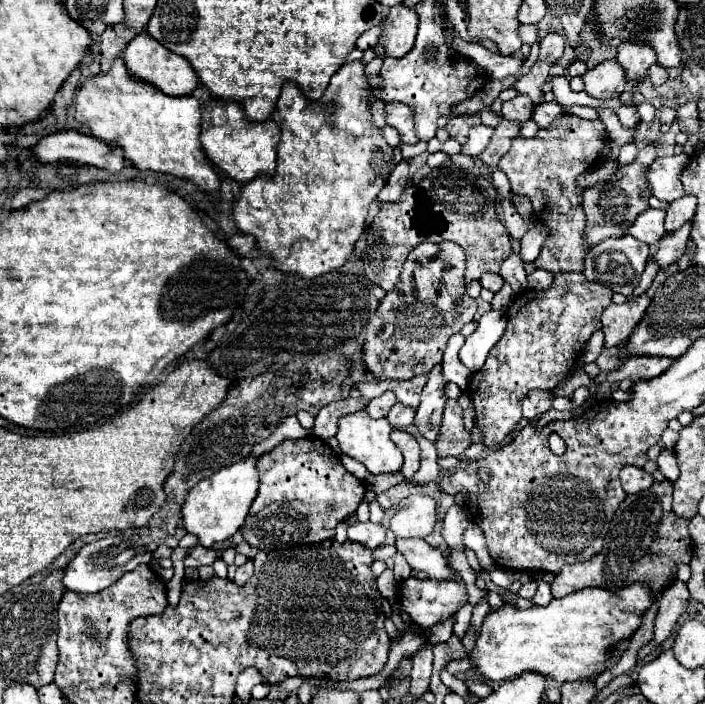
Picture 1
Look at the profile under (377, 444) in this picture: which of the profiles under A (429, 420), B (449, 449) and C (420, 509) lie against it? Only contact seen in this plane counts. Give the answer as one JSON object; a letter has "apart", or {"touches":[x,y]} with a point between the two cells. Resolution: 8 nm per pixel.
{"A":"apart","B":"apart","C":"apart"}

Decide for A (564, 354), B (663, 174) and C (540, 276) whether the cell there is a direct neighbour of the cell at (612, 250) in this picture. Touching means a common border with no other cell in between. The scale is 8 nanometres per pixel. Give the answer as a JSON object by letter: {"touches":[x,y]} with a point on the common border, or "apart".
{"A":{"touches":[598,282]},"B":"apart","C":"apart"}

